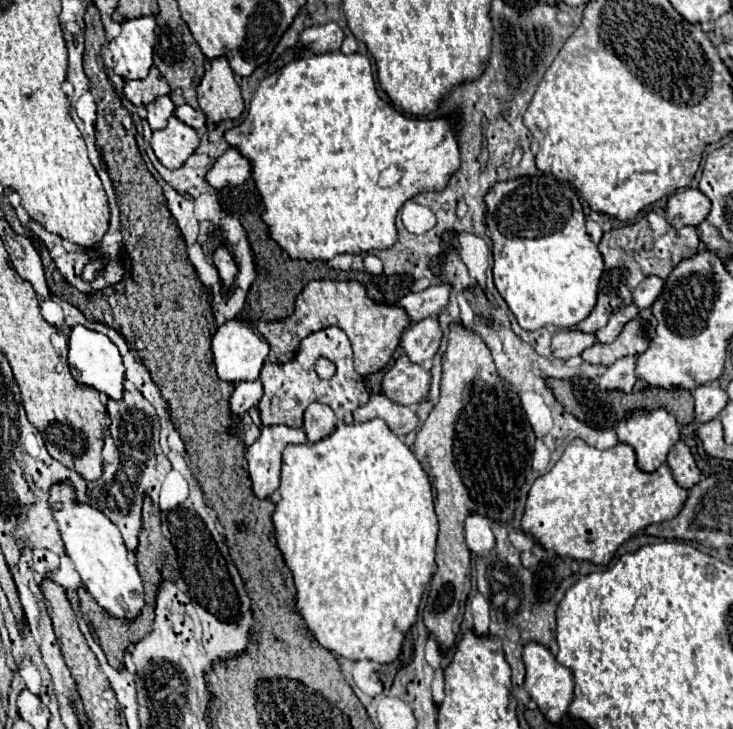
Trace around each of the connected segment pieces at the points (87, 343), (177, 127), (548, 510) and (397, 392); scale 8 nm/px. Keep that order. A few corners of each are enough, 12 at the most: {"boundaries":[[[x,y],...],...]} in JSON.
{"boundaries":[[[82,324],[70,330],[72,376],[122,400],[118,346]],[[176,116],[150,140],[156,158],[180,168],[200,144]],[[572,440],[534,480],[520,526],[606,566],[688,490],[632,446]],[[400,356],[382,378],[382,394],[414,406],[428,394],[428,370]]]}

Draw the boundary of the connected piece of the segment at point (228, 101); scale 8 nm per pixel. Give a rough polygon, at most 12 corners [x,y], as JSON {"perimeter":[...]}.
{"perimeter":[[224,56],[206,62],[196,92],[210,124],[244,110]]}

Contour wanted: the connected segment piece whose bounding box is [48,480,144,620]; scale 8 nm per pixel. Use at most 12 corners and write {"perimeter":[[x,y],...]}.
{"perimeter":[[50,486],[66,554],[114,618],[136,618],[144,588],[118,528]]}

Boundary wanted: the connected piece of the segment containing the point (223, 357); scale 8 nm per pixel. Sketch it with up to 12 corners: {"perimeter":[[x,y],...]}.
{"perimeter":[[230,320],[212,338],[220,380],[258,380],[262,334]]}

